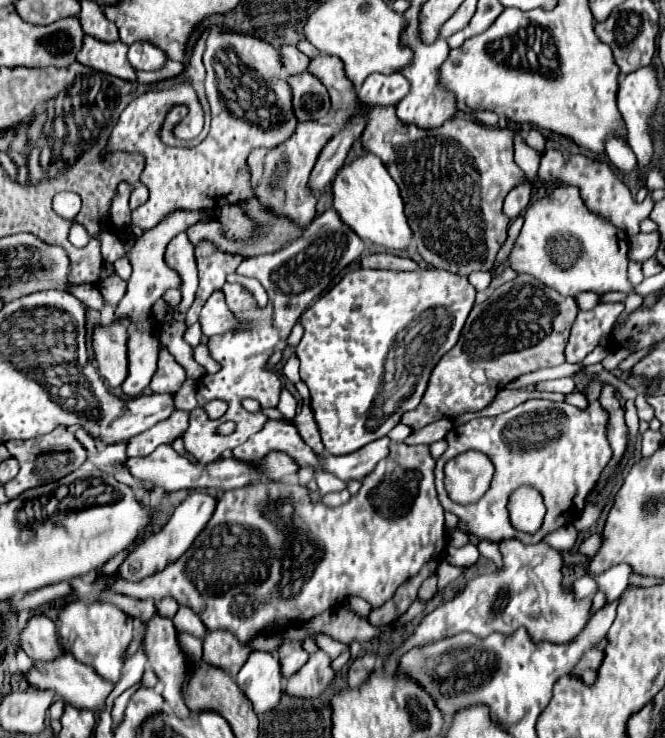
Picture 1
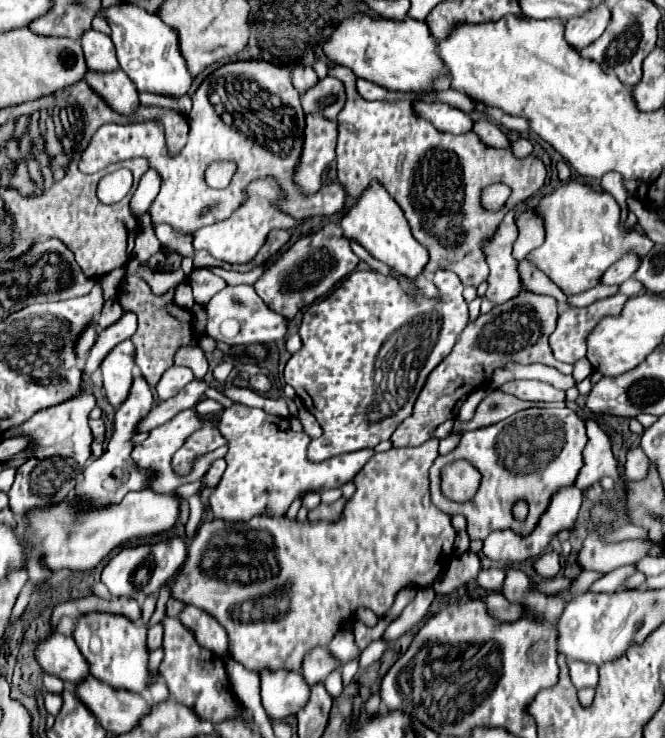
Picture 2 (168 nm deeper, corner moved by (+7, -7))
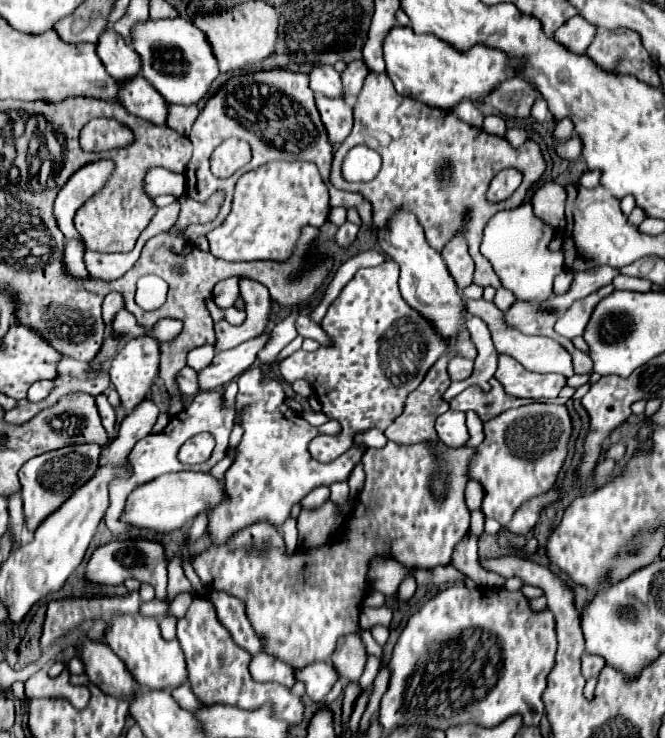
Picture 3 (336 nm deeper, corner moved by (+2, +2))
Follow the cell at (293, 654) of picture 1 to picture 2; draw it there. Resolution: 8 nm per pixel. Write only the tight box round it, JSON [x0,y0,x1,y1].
[302,646,338,684]

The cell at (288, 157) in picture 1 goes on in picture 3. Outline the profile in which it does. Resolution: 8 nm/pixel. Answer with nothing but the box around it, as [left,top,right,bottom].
[317,95,353,145]

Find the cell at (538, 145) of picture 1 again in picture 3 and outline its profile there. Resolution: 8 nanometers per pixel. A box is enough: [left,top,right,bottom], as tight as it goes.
[505,129,527,147]

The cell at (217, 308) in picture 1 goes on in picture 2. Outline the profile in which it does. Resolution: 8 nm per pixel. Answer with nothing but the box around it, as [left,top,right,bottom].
[206,286,288,344]

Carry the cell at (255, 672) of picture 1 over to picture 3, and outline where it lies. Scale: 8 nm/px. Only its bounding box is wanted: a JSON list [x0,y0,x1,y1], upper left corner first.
[295,663,339,703]

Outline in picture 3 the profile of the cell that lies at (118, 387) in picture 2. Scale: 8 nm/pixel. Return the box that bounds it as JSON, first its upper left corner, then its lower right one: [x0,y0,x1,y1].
[109,337,157,411]

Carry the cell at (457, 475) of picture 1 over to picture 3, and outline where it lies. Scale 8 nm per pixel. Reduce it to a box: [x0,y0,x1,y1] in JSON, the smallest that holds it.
[193,441,475,667]

